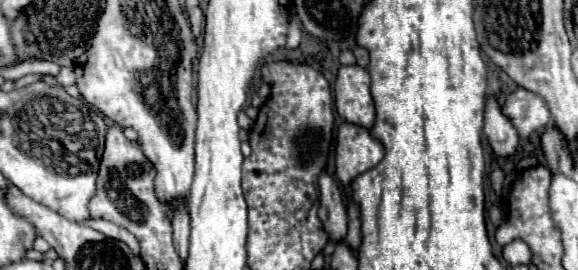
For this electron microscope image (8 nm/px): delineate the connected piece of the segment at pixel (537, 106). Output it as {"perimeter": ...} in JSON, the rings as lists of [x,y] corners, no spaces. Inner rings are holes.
{"perimeter":[[[524,88],[514,90],[506,98],[502,112],[512,120],[522,138],[528,138],[534,130],[542,130],[550,124],[550,112],[544,98]]]}

